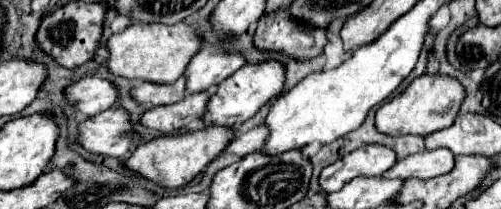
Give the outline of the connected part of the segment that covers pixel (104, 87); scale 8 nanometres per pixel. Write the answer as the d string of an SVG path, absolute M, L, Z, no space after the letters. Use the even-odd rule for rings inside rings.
M87 75L77 83L69 85L69 89L65 89L65 95L83 117L91 117L117 105L119 87L107 79Z

